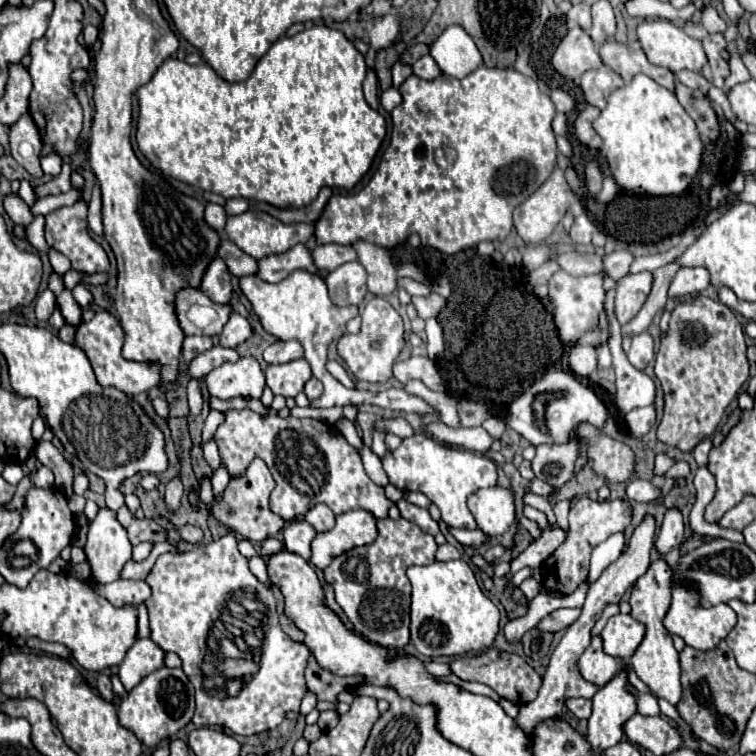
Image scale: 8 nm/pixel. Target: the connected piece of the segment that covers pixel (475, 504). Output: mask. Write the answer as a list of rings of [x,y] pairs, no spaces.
[[[489,487],[479,489],[469,497],[469,511],[473,513],[477,527],[483,529],[489,537],[505,533],[517,517],[515,493],[509,487]]]

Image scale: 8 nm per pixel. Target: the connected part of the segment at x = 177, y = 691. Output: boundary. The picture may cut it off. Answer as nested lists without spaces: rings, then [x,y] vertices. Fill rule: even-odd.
[[[161,667],[147,675],[137,687],[133,687],[125,701],[119,703],[119,723],[133,731],[137,739],[147,745],[155,747],[163,739],[175,735],[179,729],[183,729],[195,713],[195,689],[191,681],[185,677],[181,669],[169,669]]]

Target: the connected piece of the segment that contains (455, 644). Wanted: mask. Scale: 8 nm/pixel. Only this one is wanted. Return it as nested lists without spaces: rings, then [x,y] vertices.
[[[463,559],[409,567],[407,577],[411,581],[411,643],[421,655],[451,657],[493,645],[499,631],[499,609],[485,597]]]

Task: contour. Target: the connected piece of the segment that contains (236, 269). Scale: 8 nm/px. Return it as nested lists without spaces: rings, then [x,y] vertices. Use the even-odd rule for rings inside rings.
[[[223,237],[223,245],[219,247],[219,257],[227,263],[229,271],[237,277],[243,277],[243,275],[251,275],[251,273],[257,273],[257,261],[243,253],[237,245],[233,245],[233,241],[229,241],[227,237]]]

